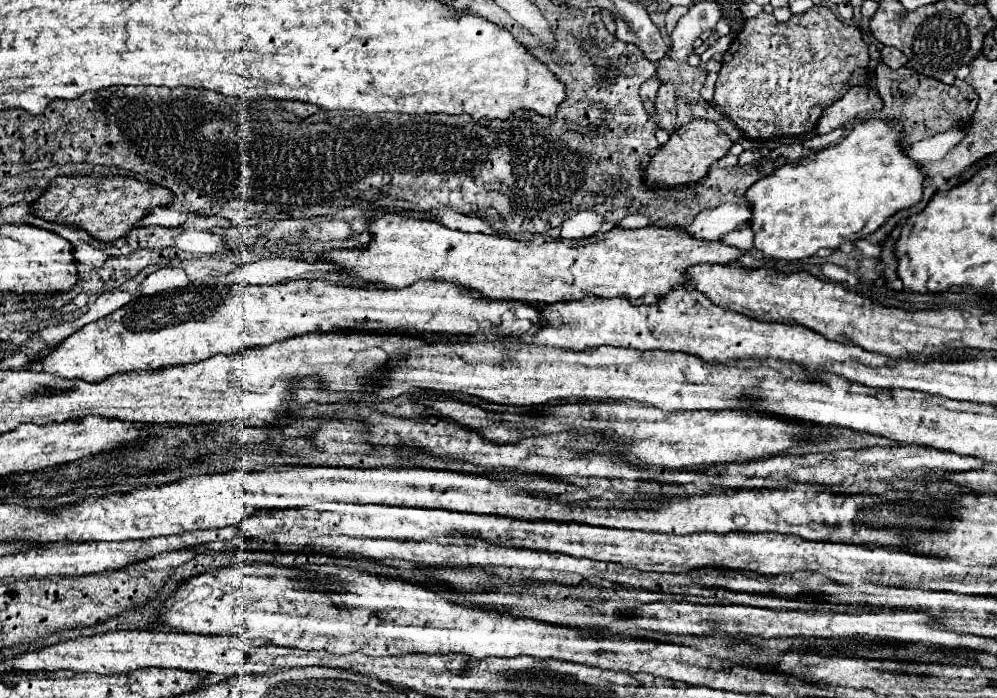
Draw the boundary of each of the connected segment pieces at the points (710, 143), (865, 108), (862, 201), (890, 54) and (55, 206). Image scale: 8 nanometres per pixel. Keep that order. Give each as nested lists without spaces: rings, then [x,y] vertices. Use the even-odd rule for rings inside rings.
[[[698,119],[688,125],[682,125],[678,131],[670,135],[670,141],[662,145],[656,155],[650,159],[646,167],[646,185],[648,187],[678,187],[678,185],[688,185],[700,181],[710,165],[718,159],[722,159],[728,149],[732,147],[730,137],[720,131],[720,127],[714,121]]]
[[[856,85],[852,87],[842,99],[838,99],[836,103],[832,103],[828,109],[824,109],[824,115],[816,127],[818,133],[828,133],[832,129],[838,129],[842,125],[846,125],[848,121],[882,109],[882,99],[876,91],[870,91],[868,85]]]
[[[864,119],[854,121],[854,129],[848,137],[832,147],[826,147],[806,159],[788,163],[776,173],[770,173],[756,181],[746,199],[752,207],[750,225],[754,229],[754,249],[766,259],[800,261],[816,255],[820,249],[838,249],[844,241],[858,241],[874,233],[894,213],[910,209],[922,199],[924,173],[920,165],[904,153],[902,145],[904,127],[898,119]]]
[[[882,47],[880,53],[882,53],[884,65],[888,65],[890,69],[898,69],[898,67],[904,67],[906,65],[904,53],[900,53],[896,47]]]
[[[56,177],[48,189],[32,203],[32,213],[54,223],[84,229],[98,241],[124,237],[154,207],[172,201],[172,193],[160,185],[148,185],[132,177]]]

